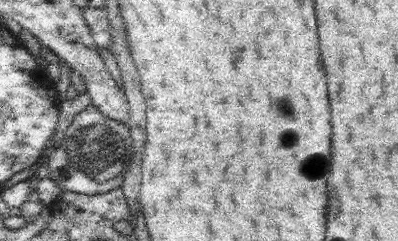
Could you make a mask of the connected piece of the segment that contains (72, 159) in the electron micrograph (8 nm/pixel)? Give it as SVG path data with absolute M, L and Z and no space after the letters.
M94 104L74 117L64 139L44 159L43 173L55 178L62 190L83 194L103 194L121 187L124 173L134 155L133 141L127 123L106 117Z

